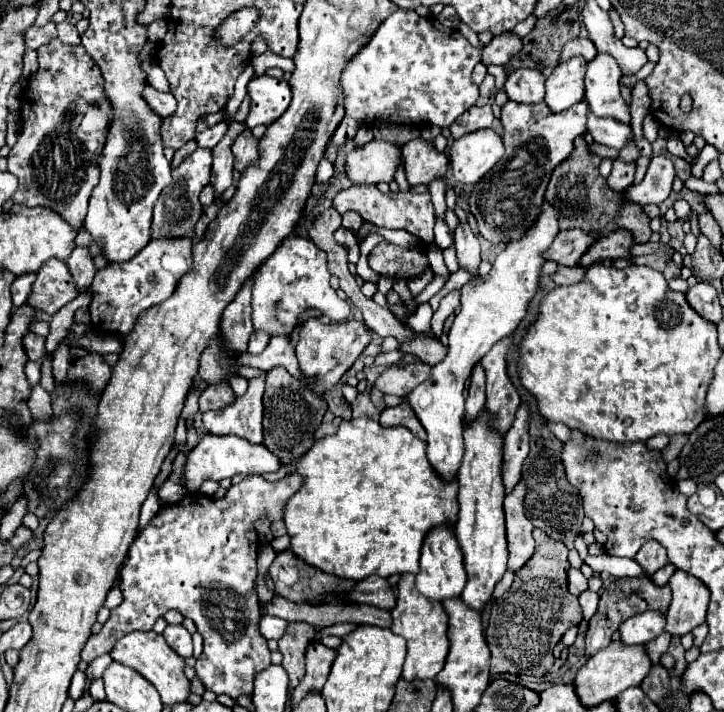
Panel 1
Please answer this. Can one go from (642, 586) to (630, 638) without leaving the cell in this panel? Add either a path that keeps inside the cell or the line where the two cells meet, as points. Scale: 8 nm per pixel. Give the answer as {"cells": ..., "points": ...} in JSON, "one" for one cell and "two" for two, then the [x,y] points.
{"cells":"two","points":[[619,631],[622,623],[625,623],[634,615],[649,610],[665,612]]}

